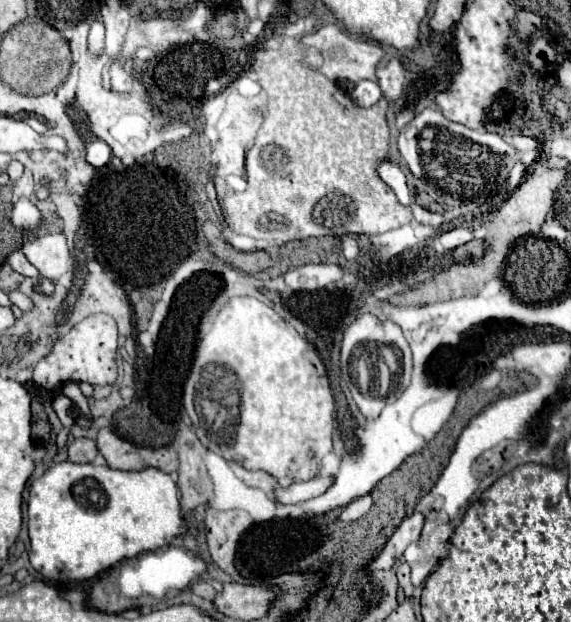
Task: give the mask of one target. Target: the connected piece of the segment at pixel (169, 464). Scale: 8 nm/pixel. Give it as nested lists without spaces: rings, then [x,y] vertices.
[[[99,429],[97,433],[97,451],[105,459],[107,467],[119,471],[139,471],[145,467],[163,469],[165,473],[175,473],[179,461],[173,447],[147,449],[135,447],[133,443],[117,437],[111,429]]]

